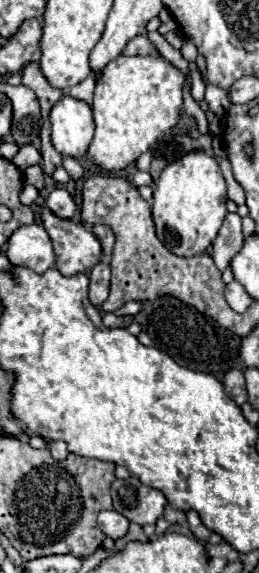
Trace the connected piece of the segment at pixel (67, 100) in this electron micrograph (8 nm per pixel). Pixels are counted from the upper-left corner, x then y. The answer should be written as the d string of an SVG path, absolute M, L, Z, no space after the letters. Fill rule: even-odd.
M64 96L50 110L52 144L62 156L84 158L94 136L94 116L84 100Z

